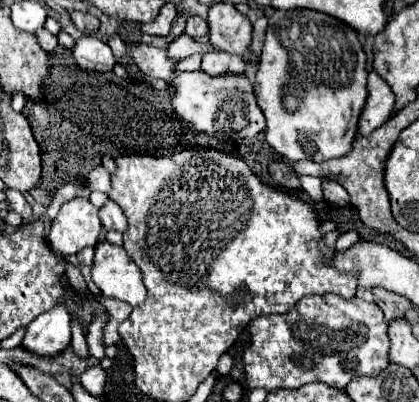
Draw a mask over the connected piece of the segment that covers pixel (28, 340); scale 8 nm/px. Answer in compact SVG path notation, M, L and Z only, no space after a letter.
M55 306L49 312L43 312L39 318L35 318L21 340L21 348L45 356L55 358L63 354L71 344L71 316L67 312L67 306Z

